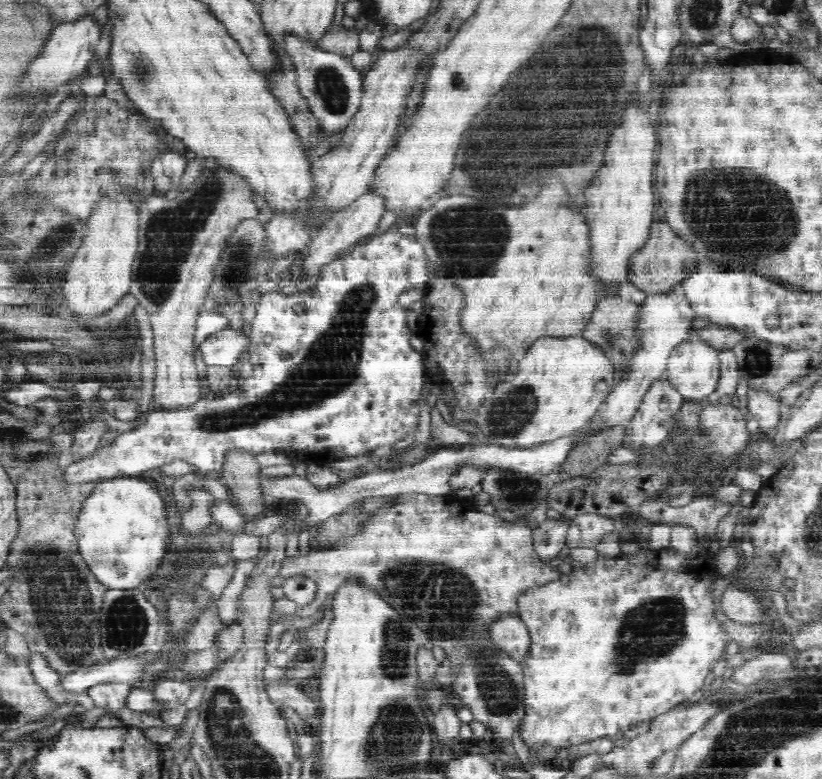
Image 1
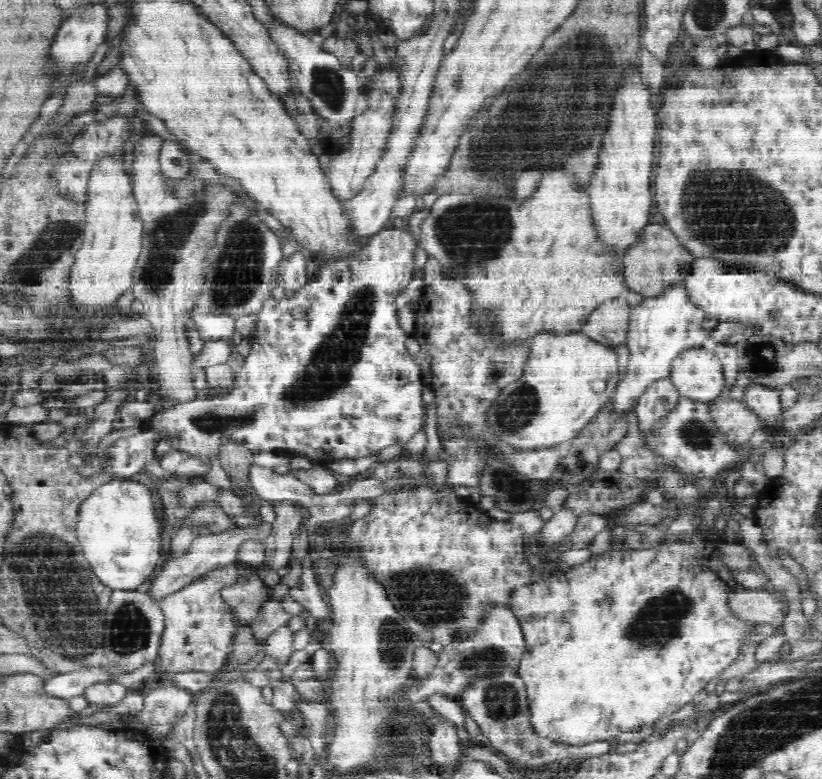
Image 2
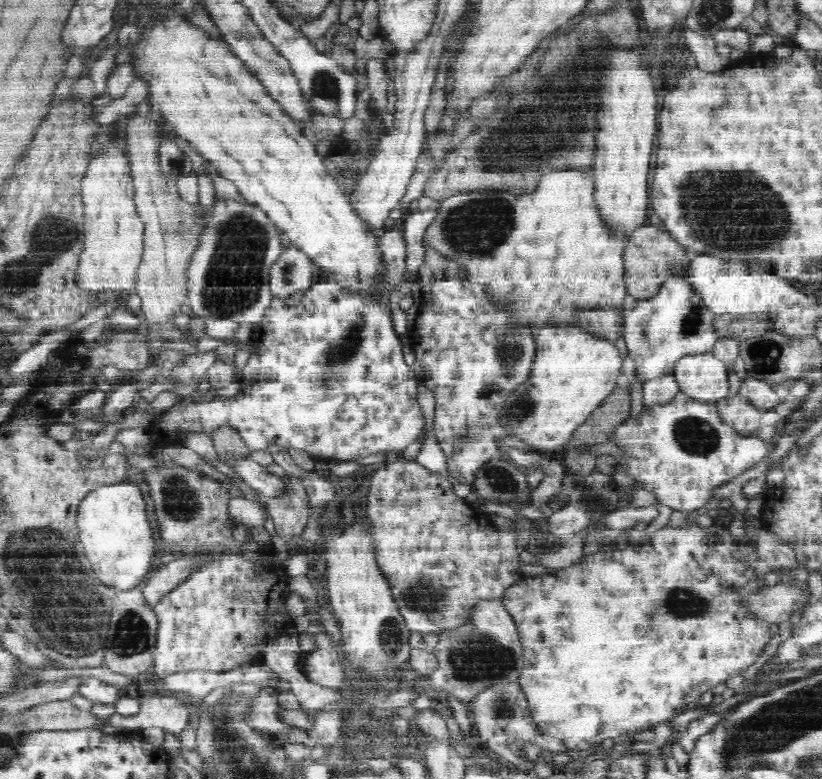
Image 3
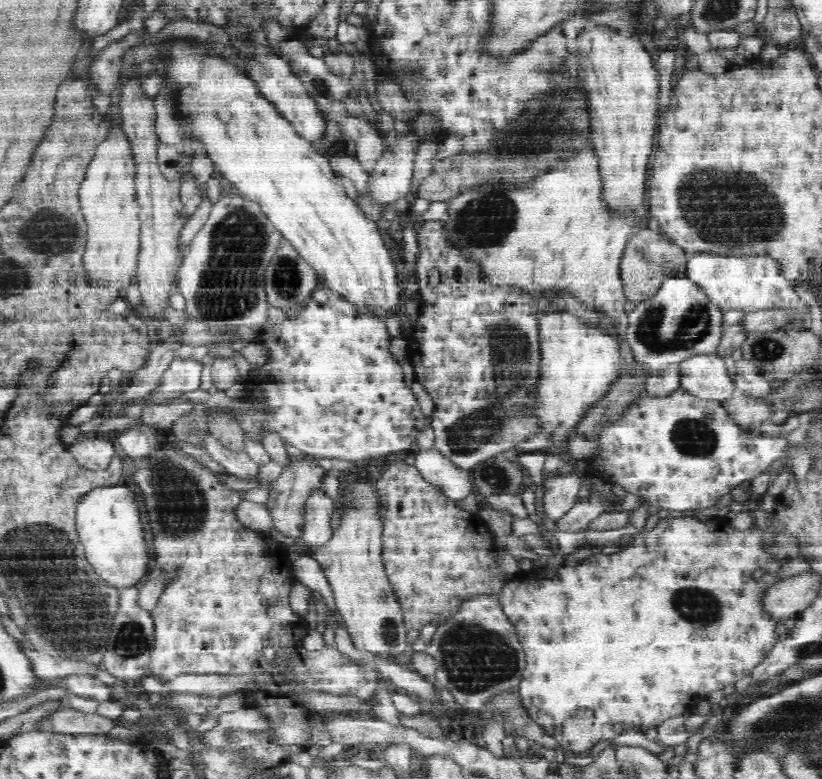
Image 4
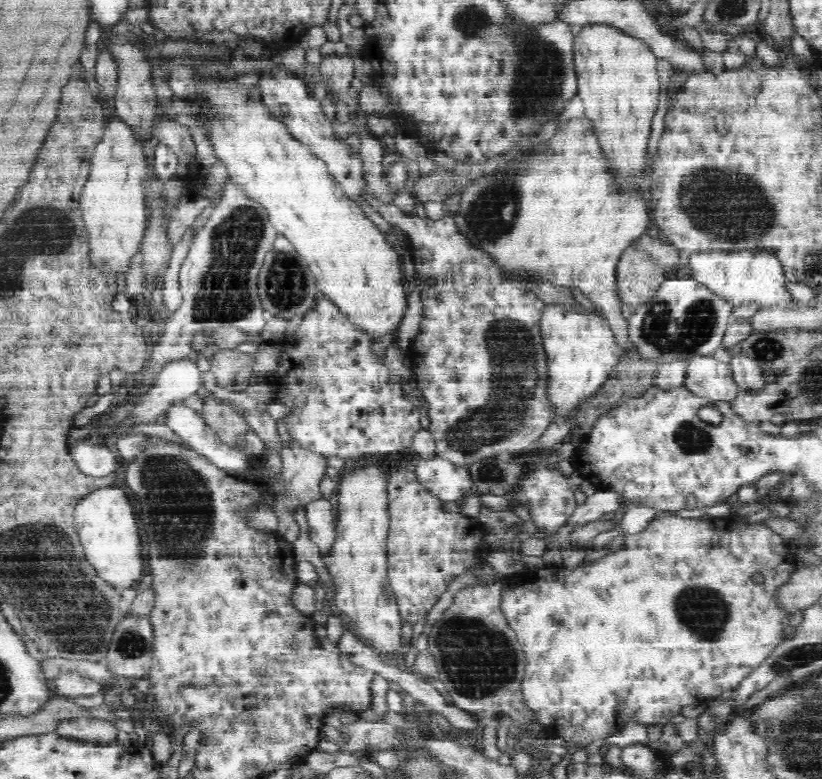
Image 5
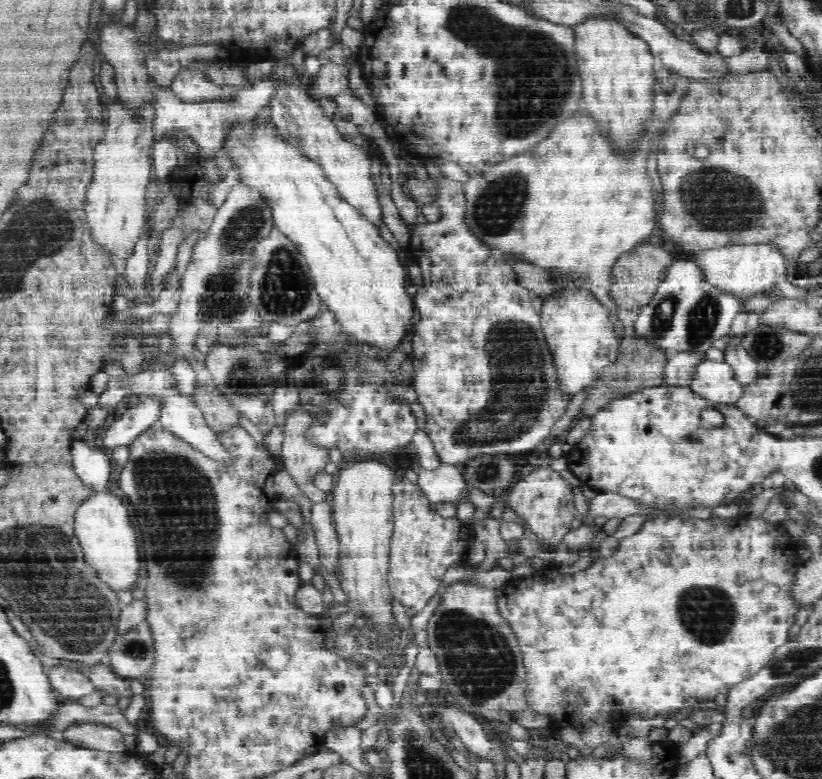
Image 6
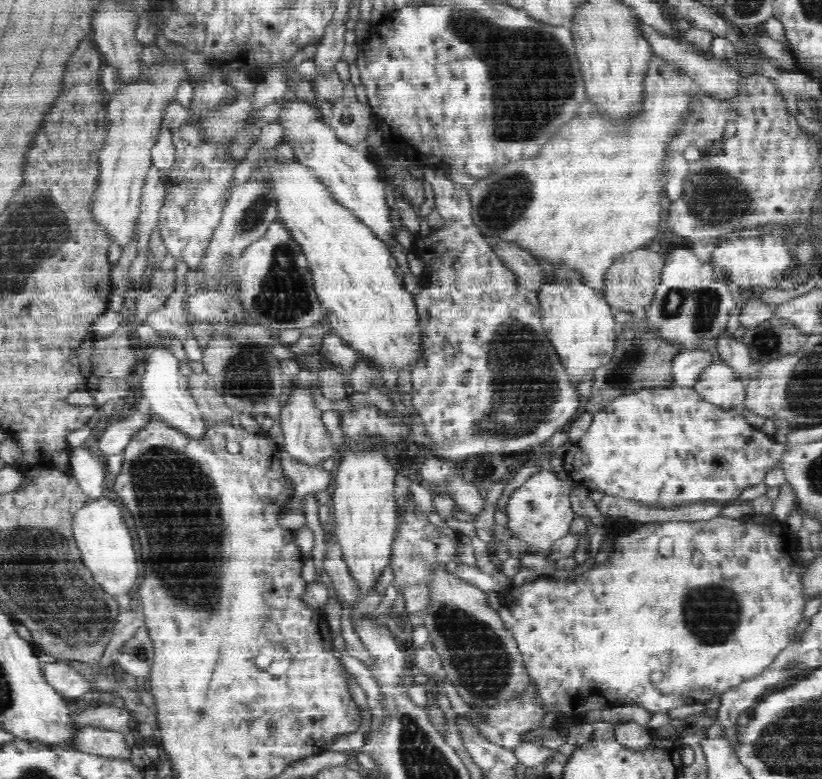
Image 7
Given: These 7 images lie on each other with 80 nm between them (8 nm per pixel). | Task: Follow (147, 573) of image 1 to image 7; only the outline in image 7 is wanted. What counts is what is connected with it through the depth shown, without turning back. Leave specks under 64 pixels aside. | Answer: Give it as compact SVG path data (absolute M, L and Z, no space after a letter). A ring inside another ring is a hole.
M103 495L92 498L81 506L73 518L74 539L80 548L86 566L94 572L96 582L110 594L128 593L138 580L138 558L134 538L124 522L123 507Z

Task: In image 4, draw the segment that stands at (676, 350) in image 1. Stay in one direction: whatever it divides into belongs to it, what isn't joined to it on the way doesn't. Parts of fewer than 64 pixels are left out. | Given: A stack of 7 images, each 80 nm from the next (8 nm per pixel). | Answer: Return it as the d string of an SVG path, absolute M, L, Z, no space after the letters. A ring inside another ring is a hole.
M697 354L678 363L681 390L695 398L724 401L736 392L735 381L730 379L724 360L716 354Z

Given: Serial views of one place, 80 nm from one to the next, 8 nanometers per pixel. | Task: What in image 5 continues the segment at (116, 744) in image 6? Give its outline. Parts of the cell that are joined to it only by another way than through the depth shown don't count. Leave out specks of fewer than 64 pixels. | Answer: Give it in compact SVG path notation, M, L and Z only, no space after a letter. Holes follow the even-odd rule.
M72 716L56 722L54 732L70 739L85 739L96 743L114 743L118 729L113 720L99 716Z

